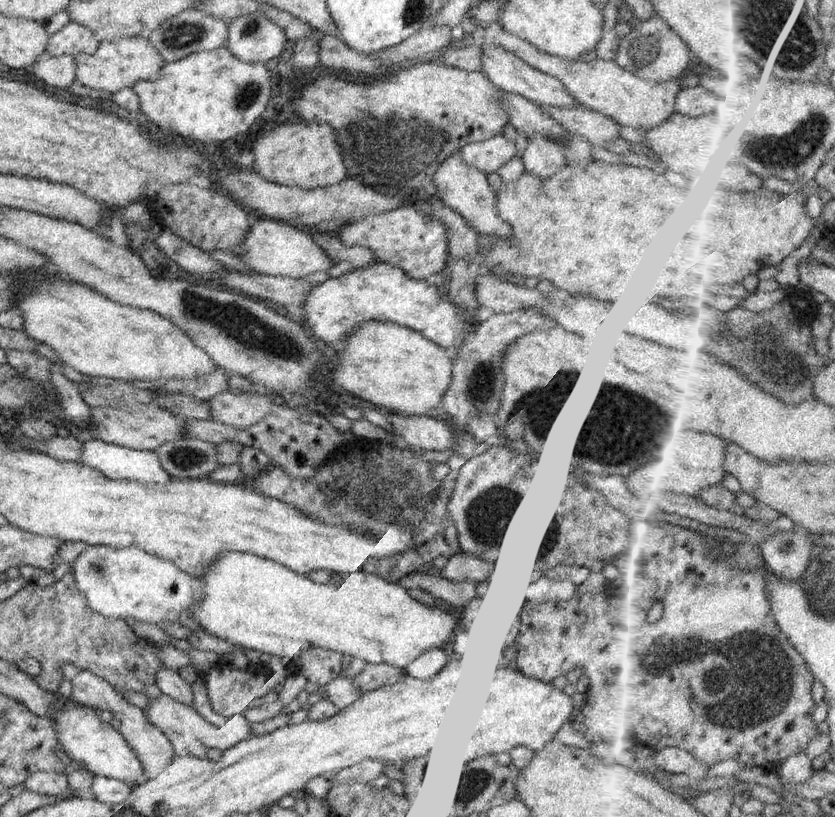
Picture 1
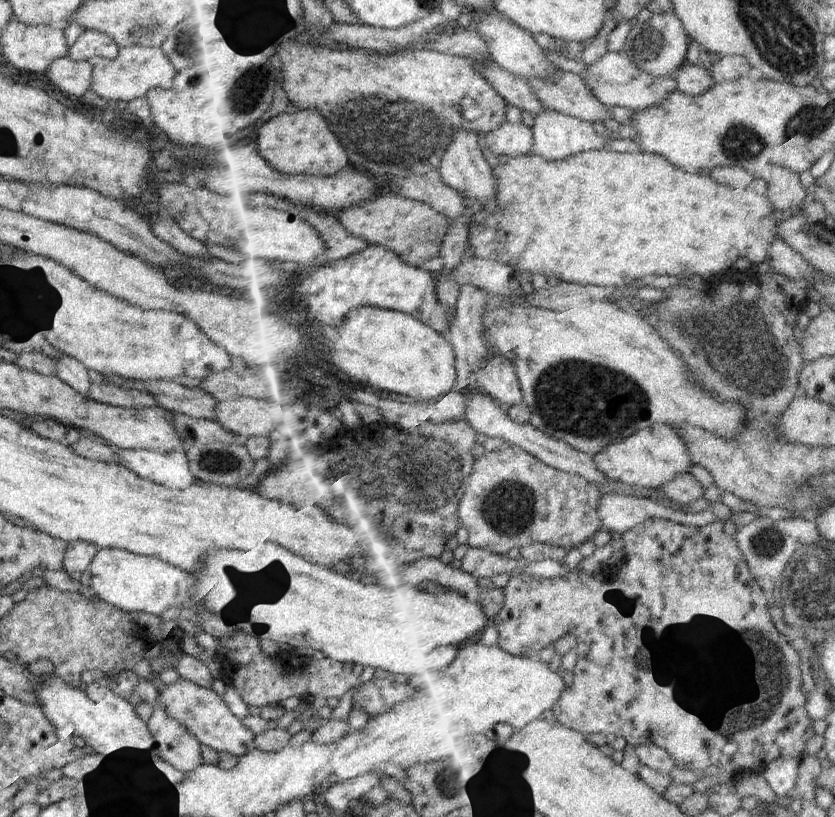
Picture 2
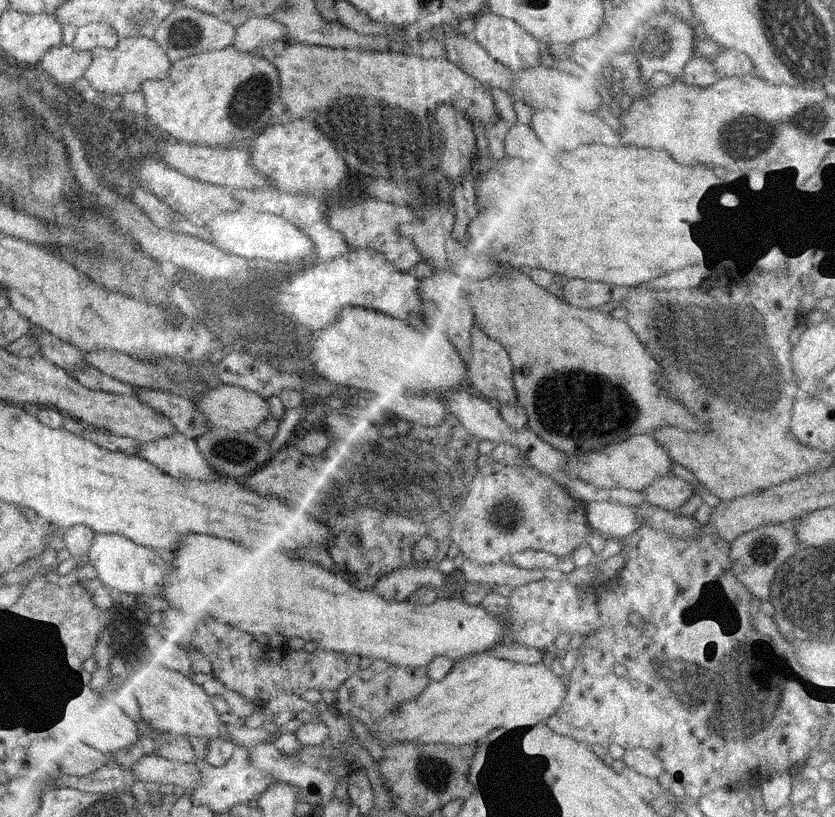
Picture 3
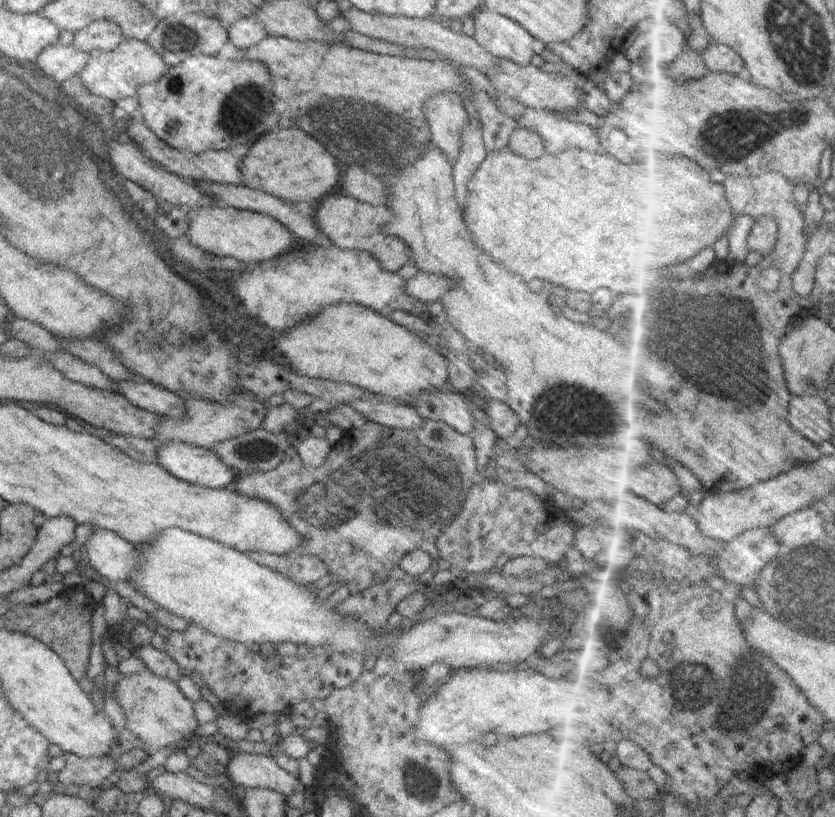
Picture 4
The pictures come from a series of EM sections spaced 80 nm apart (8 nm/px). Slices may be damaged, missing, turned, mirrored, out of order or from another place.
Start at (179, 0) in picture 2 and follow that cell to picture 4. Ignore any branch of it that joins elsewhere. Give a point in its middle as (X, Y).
(75, 10)

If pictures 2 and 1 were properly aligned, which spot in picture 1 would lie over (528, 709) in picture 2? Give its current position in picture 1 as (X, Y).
(542, 727)

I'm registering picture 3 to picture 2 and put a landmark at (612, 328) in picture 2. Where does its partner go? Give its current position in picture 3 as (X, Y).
(610, 338)

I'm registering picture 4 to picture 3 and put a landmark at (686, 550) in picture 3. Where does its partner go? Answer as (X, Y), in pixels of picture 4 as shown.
(684, 548)

